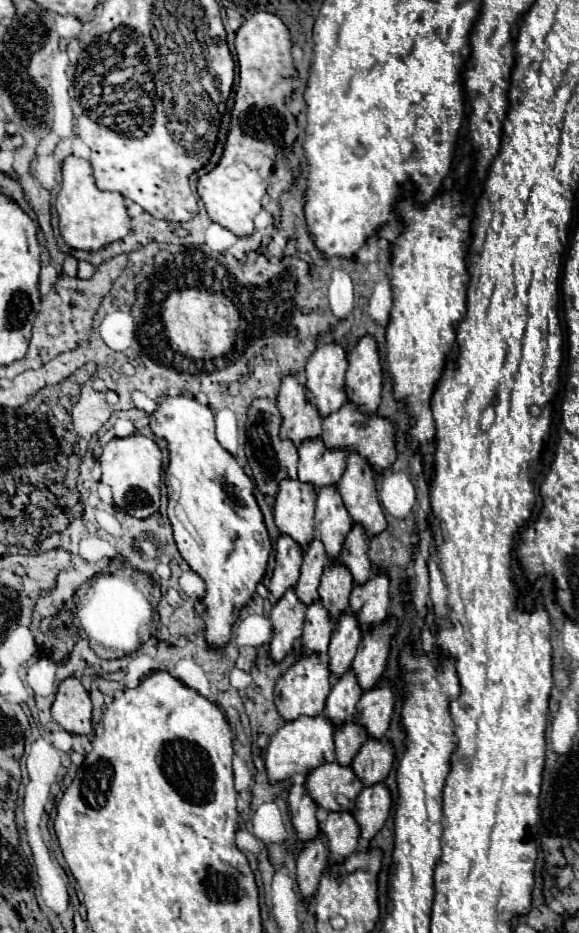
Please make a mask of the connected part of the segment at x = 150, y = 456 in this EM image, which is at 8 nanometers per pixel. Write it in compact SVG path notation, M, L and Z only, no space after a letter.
M133 434L127 438L113 438L103 446L99 464L101 464L101 472L103 472L101 480L111 486L117 508L121 508L137 518L147 518L159 510L163 454L151 438L147 438L143 434Z

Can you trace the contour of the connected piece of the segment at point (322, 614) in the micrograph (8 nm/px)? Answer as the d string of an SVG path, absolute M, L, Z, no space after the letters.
M315 600L307 606L305 626L303 626L303 648L305 652L327 652L329 640L333 632L333 622L329 616L329 610L321 600Z

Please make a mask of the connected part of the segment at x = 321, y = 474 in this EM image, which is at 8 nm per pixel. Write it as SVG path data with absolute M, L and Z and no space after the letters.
M309 438L299 444L299 480L311 482L315 488L325 484L337 484L347 464L347 452L343 448L327 448L321 438Z

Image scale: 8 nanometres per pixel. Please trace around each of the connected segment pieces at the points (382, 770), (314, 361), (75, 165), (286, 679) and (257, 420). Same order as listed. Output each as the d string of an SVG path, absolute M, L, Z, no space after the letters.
M367 738L367 742L359 748L357 756L353 758L353 768L361 772L361 780L365 780L365 786L383 782L393 766L395 760L395 746L387 740L379 738Z
M331 342L319 346L305 366L305 384L311 394L309 400L317 406L321 416L335 412L345 400L345 372L347 372L347 352L341 342Z
M67 156L63 162L63 182L55 202L59 212L59 230L65 242L75 250L97 250L129 234L129 214L125 198L119 192L103 192L95 186L91 166L79 156Z
M303 654L279 680L275 686L275 706L285 720L295 720L297 716L317 716L325 708L325 700L331 690L331 670L321 654Z
M257 398L251 402L249 406L249 414L247 414L247 446L245 446L245 454L249 460L249 466L253 470L253 478L257 488L263 494L277 494L277 484L281 478L289 476L289 478L297 478L297 446L289 440L289 438L281 438L279 436L279 428L281 428L281 414L275 406L273 400L269 398Z

